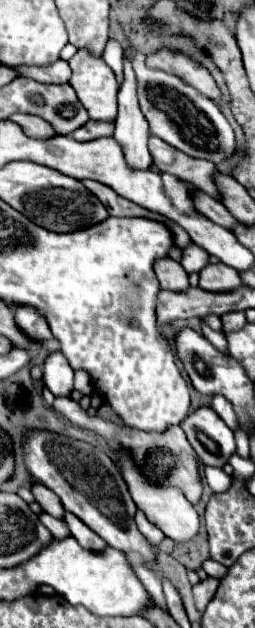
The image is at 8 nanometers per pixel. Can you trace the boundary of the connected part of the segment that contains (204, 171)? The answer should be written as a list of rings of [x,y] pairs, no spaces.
[[[149,137],[149,151],[153,157],[153,163],[159,167],[161,173],[171,173],[179,179],[187,179],[191,185],[199,187],[207,195],[219,199],[217,187],[211,179],[211,175],[217,171],[217,167],[207,159],[195,159],[185,155],[183,151],[167,145],[159,137]]]

